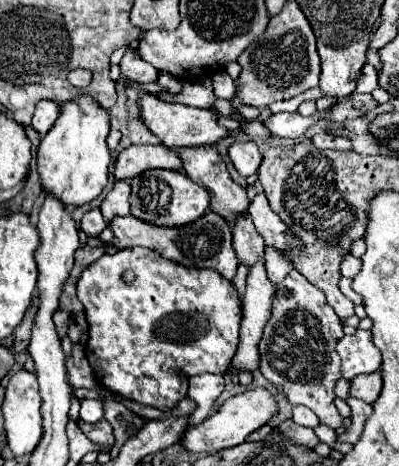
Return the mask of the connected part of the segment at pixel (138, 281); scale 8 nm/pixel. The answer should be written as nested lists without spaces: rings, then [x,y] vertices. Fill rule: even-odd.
[[[125,248],[115,254],[101,256],[85,270],[77,284],[77,298],[85,308],[89,324],[87,358],[95,380],[121,398],[169,412],[187,396],[187,378],[205,372],[223,374],[237,352],[239,322],[243,314],[241,302],[235,286],[229,280],[223,280],[215,270],[185,268],[147,248]],[[127,270],[135,274],[131,284],[123,282],[123,272]],[[177,370],[183,370],[187,376],[179,376]]]

